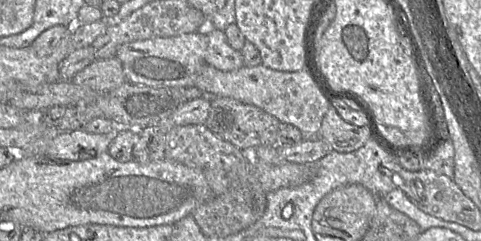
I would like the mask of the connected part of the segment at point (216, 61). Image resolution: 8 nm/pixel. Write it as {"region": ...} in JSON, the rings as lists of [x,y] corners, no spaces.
{"region":[[[215,29],[207,37],[205,64],[221,71],[234,71],[244,66],[241,52],[229,45],[223,31]]]}

